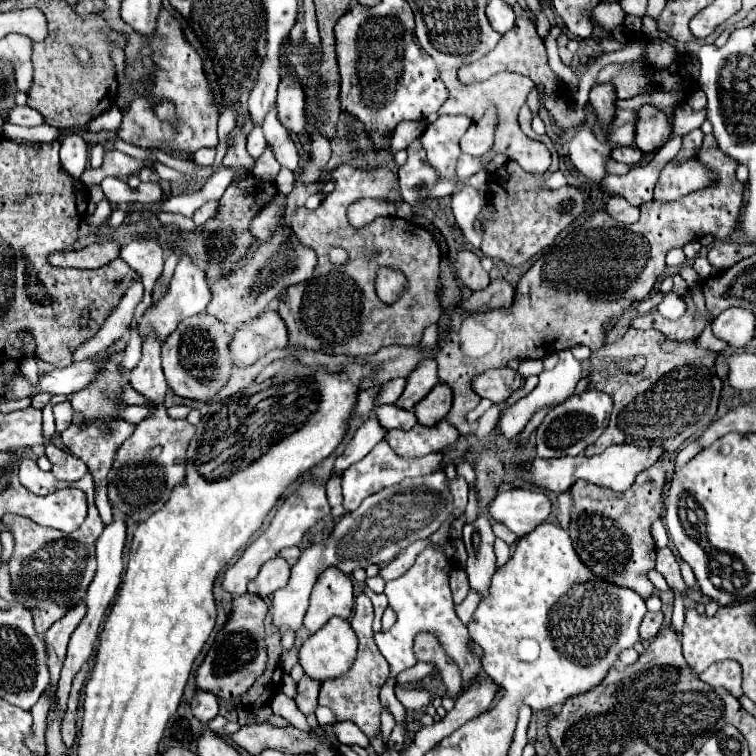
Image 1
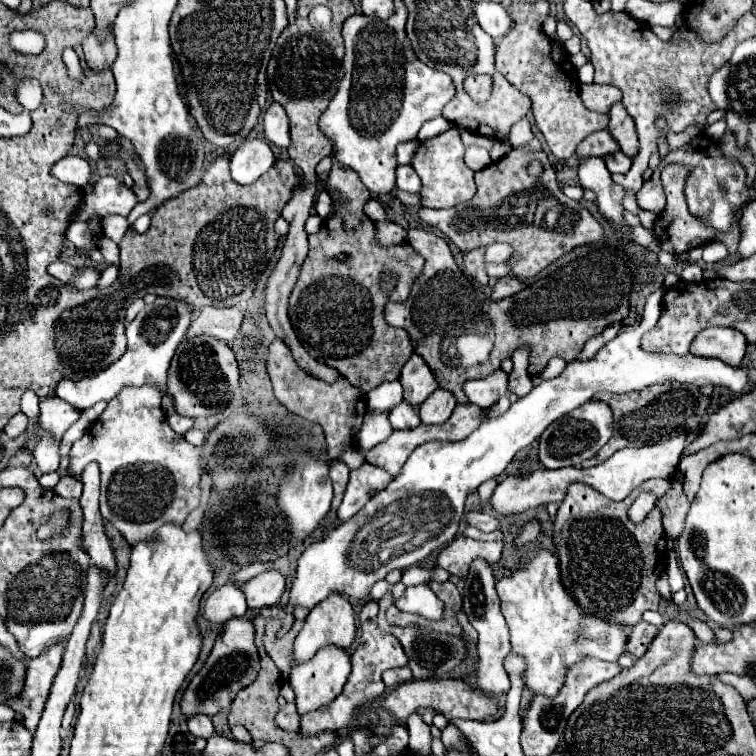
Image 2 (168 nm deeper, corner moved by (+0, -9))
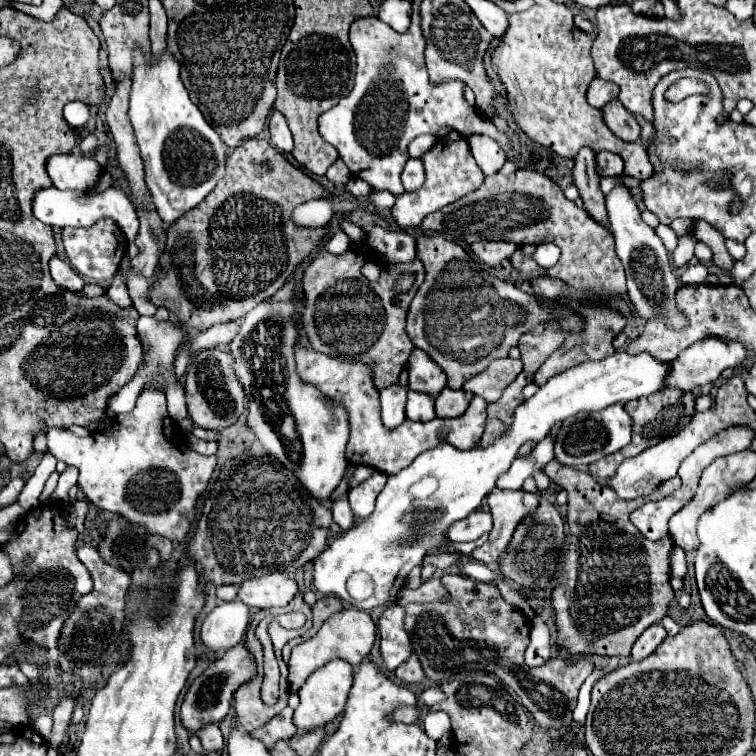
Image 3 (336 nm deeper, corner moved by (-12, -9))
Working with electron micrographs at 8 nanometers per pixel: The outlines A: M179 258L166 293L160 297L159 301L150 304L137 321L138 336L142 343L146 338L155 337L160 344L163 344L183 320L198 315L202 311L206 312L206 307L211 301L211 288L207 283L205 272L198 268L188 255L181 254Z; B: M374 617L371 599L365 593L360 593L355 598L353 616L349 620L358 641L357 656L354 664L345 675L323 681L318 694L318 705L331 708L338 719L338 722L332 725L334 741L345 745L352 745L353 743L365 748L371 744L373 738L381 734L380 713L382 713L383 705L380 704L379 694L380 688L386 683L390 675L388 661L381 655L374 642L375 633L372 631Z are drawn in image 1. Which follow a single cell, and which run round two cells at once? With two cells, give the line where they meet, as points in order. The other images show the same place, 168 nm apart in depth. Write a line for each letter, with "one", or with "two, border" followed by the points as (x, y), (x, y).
A: one
B: two, border (338, 721), (351, 720), (370, 740)

